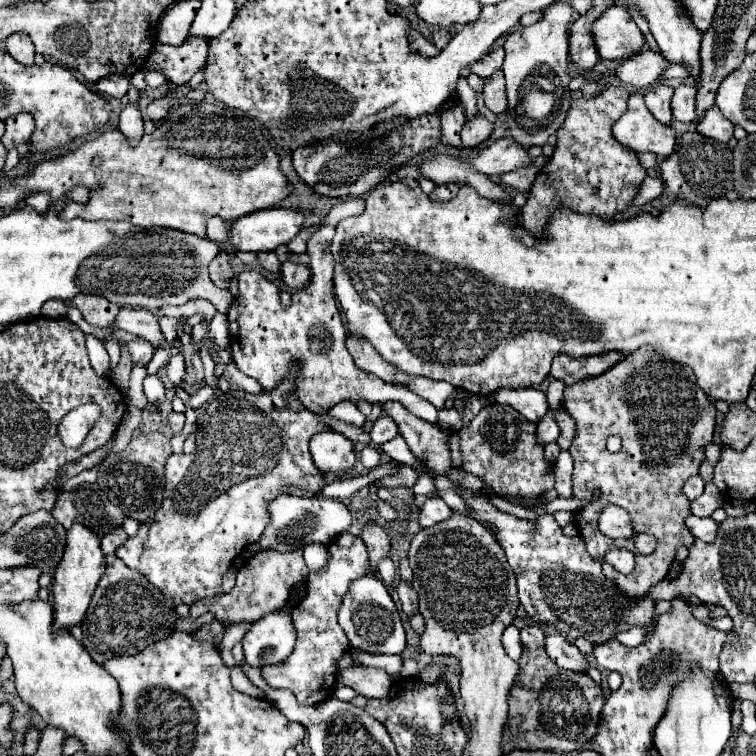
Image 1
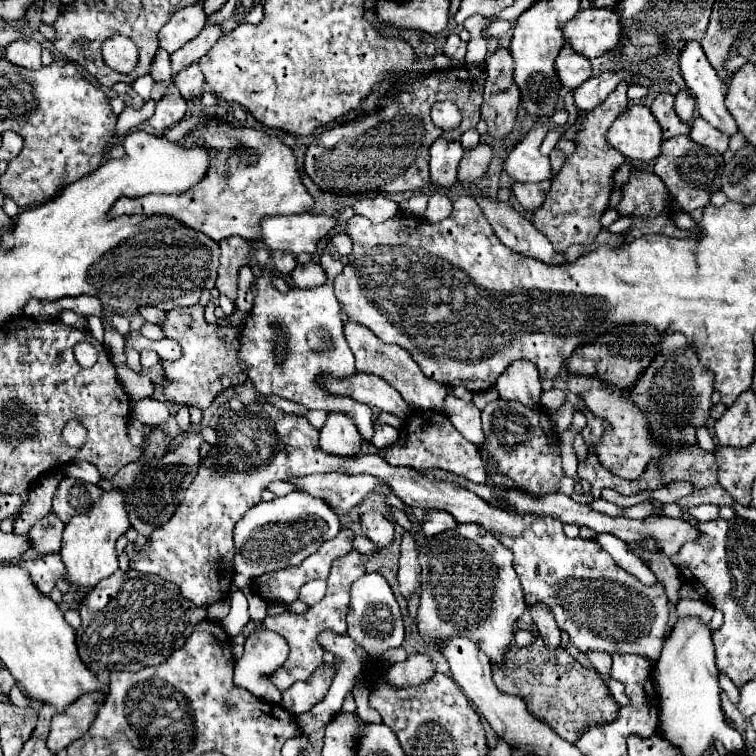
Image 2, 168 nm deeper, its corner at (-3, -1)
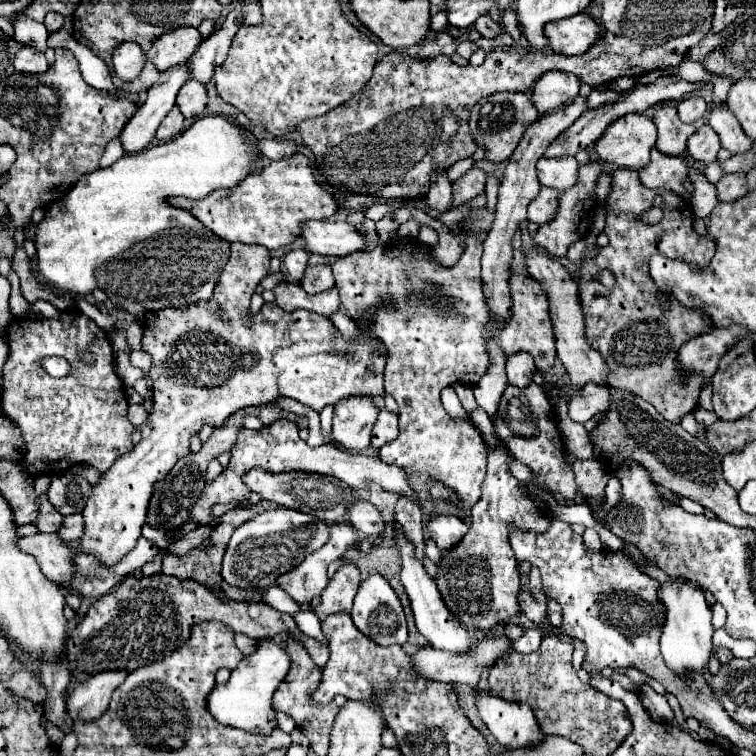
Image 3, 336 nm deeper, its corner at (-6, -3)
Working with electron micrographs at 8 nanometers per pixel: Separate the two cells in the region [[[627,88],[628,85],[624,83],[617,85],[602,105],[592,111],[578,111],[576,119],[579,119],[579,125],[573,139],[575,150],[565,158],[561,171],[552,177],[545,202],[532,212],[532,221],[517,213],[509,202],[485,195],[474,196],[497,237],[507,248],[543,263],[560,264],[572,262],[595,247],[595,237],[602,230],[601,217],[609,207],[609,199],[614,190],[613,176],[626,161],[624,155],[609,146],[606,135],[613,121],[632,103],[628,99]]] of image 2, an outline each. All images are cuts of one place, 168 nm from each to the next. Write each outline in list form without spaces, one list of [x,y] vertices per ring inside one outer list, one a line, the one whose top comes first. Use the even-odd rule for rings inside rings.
[[[617,85],[602,105],[592,111],[578,111],[579,125],[573,143],[575,150],[565,158],[563,168],[552,177],[545,202],[532,212],[532,225],[543,233],[555,248],[563,253],[570,246],[580,246],[585,251],[596,245],[595,237],[601,231],[601,217],[609,207],[613,193],[615,171],[626,161],[617,149],[610,147],[606,135],[613,121],[632,103],[627,96],[628,85]]]
[[[475,195],[474,198],[475,202],[479,204],[482,213],[485,214],[485,217],[489,220],[499,240],[502,241],[504,245],[507,245],[507,248],[515,251],[515,253],[538,259],[547,264],[560,264],[565,261],[572,262],[585,253],[584,248],[580,248],[580,246],[570,246],[570,248],[567,248],[563,253],[555,251],[549,239],[532,225],[532,221],[528,221],[521,213],[517,213],[515,207],[509,202],[506,203],[505,201],[491,199],[491,197],[485,197],[485,195]]]

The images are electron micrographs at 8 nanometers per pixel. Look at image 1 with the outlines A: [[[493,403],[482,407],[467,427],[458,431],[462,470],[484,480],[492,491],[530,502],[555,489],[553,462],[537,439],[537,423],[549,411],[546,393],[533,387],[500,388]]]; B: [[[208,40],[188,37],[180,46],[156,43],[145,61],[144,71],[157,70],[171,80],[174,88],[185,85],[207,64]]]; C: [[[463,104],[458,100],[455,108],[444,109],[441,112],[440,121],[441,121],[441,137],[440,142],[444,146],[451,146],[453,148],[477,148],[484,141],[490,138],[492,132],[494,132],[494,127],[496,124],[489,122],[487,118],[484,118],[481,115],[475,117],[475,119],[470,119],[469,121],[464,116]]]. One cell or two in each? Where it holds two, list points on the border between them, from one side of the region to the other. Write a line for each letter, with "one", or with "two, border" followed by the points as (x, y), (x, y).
A: two, border (494, 402), (513, 407), (536, 424)
B: one
C: two, border (467, 120), (460, 131), (462, 146)

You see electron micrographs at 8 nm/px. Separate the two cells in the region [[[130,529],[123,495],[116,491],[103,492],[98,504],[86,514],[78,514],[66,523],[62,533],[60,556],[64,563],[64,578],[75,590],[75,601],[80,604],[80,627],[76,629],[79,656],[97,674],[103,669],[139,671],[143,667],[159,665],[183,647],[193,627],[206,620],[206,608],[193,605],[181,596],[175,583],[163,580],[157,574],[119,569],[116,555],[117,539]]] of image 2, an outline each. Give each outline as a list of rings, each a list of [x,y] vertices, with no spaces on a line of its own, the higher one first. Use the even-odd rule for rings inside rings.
[[[116,491],[103,492],[98,504],[90,508],[90,512],[78,514],[66,523],[62,533],[60,556],[64,563],[64,578],[74,588],[77,603],[83,603],[99,581],[119,570],[115,543],[129,529],[123,495]]]
[[[117,570],[110,577],[106,577],[95,585],[94,589],[80,603],[78,612],[81,615],[80,627],[76,629],[76,642],[79,656],[97,674],[103,669],[139,671],[143,667],[159,665],[170,655],[183,647],[193,627],[206,620],[206,608],[193,605],[181,596],[179,587],[175,583],[163,580],[157,574],[144,574],[136,570]]]

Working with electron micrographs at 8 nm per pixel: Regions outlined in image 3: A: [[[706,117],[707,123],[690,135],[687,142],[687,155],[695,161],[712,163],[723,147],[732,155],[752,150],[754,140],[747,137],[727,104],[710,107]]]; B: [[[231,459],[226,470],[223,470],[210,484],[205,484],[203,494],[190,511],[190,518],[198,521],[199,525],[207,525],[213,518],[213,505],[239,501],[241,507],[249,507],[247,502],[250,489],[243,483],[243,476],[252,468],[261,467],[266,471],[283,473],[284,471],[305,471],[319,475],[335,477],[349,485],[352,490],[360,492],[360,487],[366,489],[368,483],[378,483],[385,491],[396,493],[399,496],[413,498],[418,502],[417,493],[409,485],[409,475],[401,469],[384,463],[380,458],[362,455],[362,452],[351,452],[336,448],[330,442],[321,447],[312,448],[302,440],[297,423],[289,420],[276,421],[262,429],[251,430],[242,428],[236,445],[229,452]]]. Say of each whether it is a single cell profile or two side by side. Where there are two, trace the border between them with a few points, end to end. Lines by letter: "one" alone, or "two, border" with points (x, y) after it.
A: two, border (706, 123), (716, 133), (721, 147)
B: one

